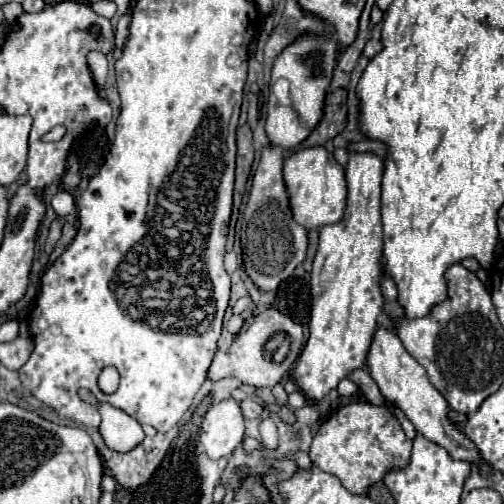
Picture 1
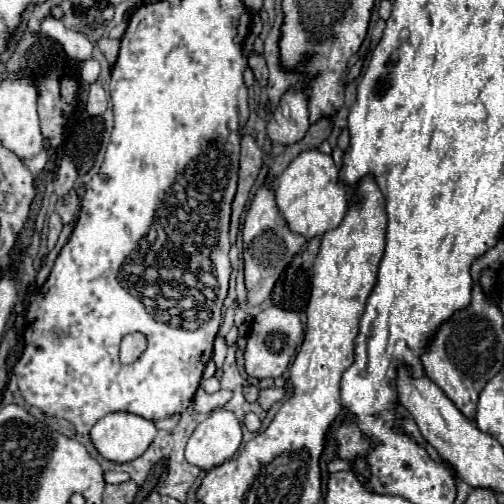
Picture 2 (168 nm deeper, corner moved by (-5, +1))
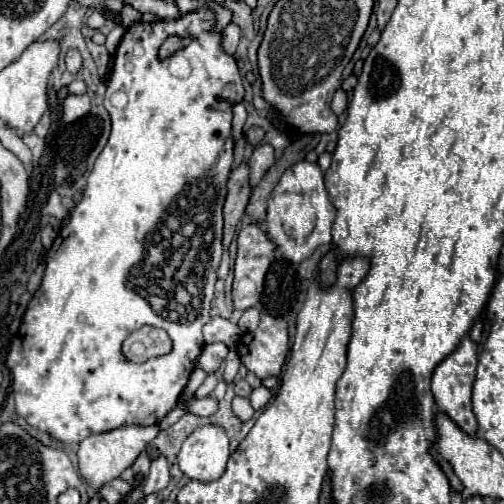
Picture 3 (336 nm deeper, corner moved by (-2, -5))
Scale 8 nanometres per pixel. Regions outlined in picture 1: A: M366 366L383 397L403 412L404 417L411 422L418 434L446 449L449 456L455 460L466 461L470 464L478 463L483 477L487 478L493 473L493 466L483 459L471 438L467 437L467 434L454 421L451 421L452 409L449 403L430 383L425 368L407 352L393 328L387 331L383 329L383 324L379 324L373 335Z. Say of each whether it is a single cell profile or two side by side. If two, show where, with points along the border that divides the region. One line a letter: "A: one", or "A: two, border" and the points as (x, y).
A: one

